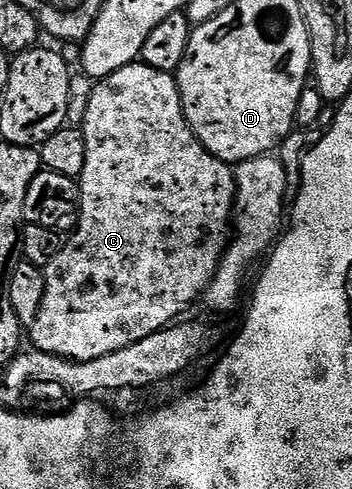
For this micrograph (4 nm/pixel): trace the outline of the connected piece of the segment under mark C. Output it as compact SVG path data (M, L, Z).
M136 63L126 65L109 77L104 77L91 93L87 101L87 110L83 113L81 128L87 143L85 171L79 182L79 224L66 238L63 249L45 267L45 293L35 321L29 325L29 341L40 353L52 353L54 357L63 357L67 361L92 361L101 359L101 355L113 355L133 343L141 343L149 335L178 322L183 313L198 297L204 296L223 260L229 244L229 226L233 221L235 208L235 175L232 166L217 159L195 138L190 122L183 113L183 103L179 94L179 82L165 71Z

